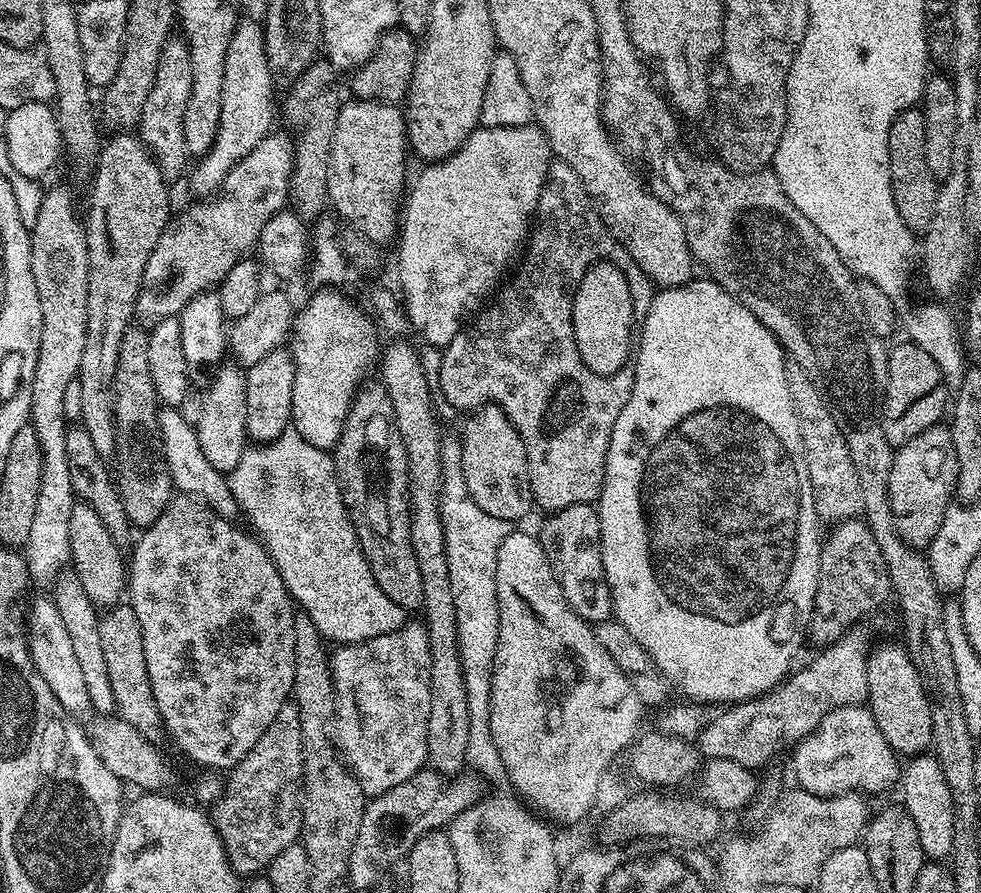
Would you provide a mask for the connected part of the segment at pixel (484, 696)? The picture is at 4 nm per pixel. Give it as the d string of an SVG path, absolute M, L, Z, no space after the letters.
M445 435L440 442L442 458L442 482L440 483L440 513L442 514L442 530L446 534L446 563L450 570L450 587L454 593L454 618L458 626L458 658L462 662L462 682L466 686L466 707L470 709L470 727L466 741L466 764L485 781L492 782L507 777L508 771L502 762L502 754L498 754L498 746L494 746L494 734L490 734L490 690L494 678L494 654L498 650L498 546L506 542L506 538L514 531L511 520L493 518L474 502L470 490L466 490L466 478L462 478L462 446L454 435Z

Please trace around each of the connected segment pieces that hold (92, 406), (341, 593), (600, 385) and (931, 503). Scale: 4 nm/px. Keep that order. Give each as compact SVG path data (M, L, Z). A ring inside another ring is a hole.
M124 130L105 143L91 177L92 197L83 221L88 247L88 293L86 294L86 343L76 379L82 384L82 425L98 454L105 461L116 455L116 427L112 406L114 370L118 370L118 349L122 334L137 315L136 299L142 274L158 238L170 223L168 184L156 165L156 157L144 147L139 135Z
M290 426L278 439L271 440L269 444L256 444L255 446L245 447L242 458L238 458L238 466L234 466L232 471L227 473L226 479L228 488L236 499L237 509L241 513L245 512L248 515L249 522L260 531L258 533L259 539L264 547L268 549L268 554L271 556L274 566L286 586L288 595L310 618L310 622L314 622L314 626L318 626L318 630L324 635L325 641L332 643L333 640L333 645L336 646L341 644L361 644L370 638L378 638L382 634L398 630L406 623L406 609L398 606L398 602L390 602L390 598L387 597L383 588L371 585L360 574L355 553L353 527L348 518L348 510L344 507L344 497L340 495L340 483L336 481L336 462L325 449L318 446L310 446L310 442L306 442L306 438L302 438L302 434L298 434L295 428Z
M553 159L548 167L546 182L538 198L534 227L523 256L524 265L517 270L516 277L512 281L509 279L495 293L491 303L471 321L472 328L470 324L463 329L461 335L443 345L440 392L454 407L461 408L464 414L486 404L497 404L506 413L526 446L526 462L530 470L535 507L545 508L545 513L551 514L566 506L595 505L599 501L606 474L606 454L610 450L610 438L614 434L614 422L618 422L618 414L622 414L622 406L626 406L634 390L636 373L635 363L632 362L626 363L609 376L596 374L585 366L575 344L572 325L572 303L576 288L589 267L600 261L612 263L629 283L633 318L636 322L642 322L646 318L657 289L642 266L638 266L638 262L634 262L628 251L612 237L612 232L604 225L603 218L597 212L588 191L582 186L578 174L574 174L574 170L566 166L566 162L558 159Z
M943 423L935 424L930 430L922 430L918 438L910 438L910 442L899 445L893 451L890 466L890 508L894 510L898 534L912 548L927 549L942 526L942 518L949 505L953 503L958 478L958 454L954 450L954 438L951 427Z

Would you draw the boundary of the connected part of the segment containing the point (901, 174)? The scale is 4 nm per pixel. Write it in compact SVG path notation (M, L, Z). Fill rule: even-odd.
M919 107L908 108L890 126L890 186L894 206L902 214L902 222L914 234L923 234L934 218L934 202L938 202L938 181L926 163L926 118Z

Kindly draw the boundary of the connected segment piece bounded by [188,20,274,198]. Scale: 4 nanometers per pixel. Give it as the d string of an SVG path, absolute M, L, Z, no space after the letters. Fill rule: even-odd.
M252 20L237 23L236 33L230 38L224 69L222 70L222 106L218 114L218 130L214 142L205 156L199 157L191 165L192 177L188 184L193 197L211 198L222 186L226 174L242 158L246 158L273 131L272 124L272 84L274 77L266 58L264 29Z

